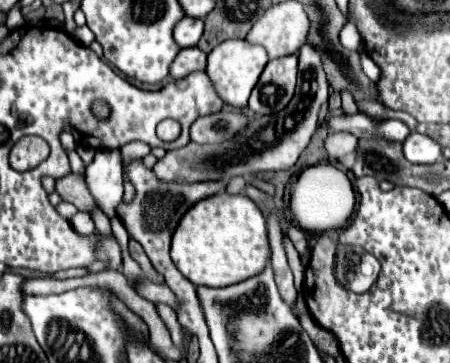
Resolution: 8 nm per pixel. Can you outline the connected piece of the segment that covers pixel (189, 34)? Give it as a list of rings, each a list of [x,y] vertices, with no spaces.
[[[184,17],[174,29],[174,37],[180,47],[198,45],[202,33],[204,33],[204,19],[194,19],[194,17]]]

